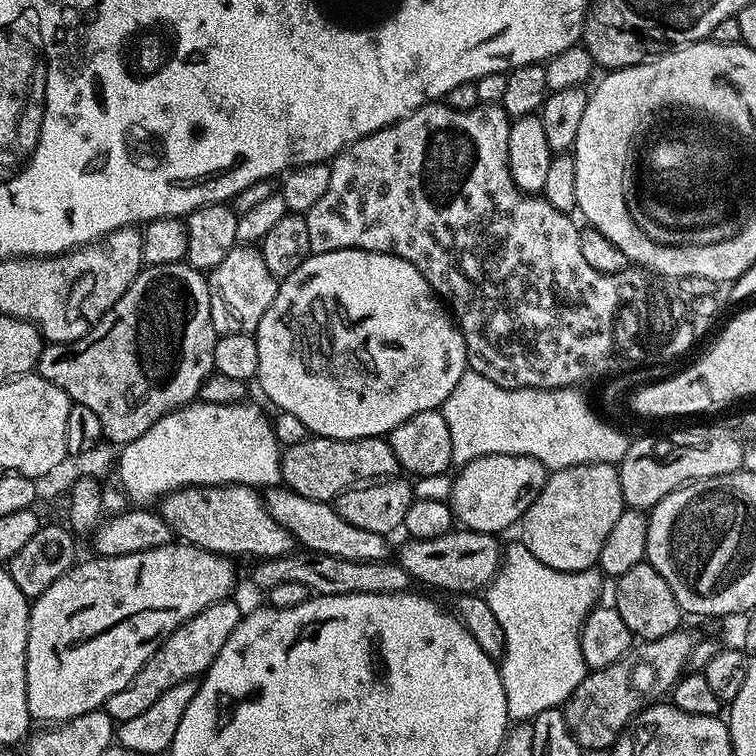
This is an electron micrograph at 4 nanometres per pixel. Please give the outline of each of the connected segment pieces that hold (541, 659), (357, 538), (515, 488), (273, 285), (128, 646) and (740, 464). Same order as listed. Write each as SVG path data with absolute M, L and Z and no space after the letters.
M515 542L503 549L502 567L486 589L486 599L498 626L504 635L504 654L499 657L498 667L502 686L506 690L506 710L509 721L531 722L542 710L560 708L567 704L574 690L588 675L590 669L582 658L580 631L593 608L601 603L600 591L605 577L595 567L577 572L559 572L546 562L538 562L523 542Z
M283 486L263 489L262 499L270 518L274 518L278 526L285 528L301 549L330 554L334 558L346 558L346 562L378 562L389 559L388 536L350 526L350 522L337 514L335 507L327 500L302 498L302 494L291 492Z
M494 454L463 465L452 482L450 507L453 517L469 532L501 534L511 524L519 525L526 510L538 498L550 472L542 462L529 456Z
M237 246L222 258L218 266L207 273L210 290L210 318L214 322L217 337L226 334L255 333L262 314L270 310L278 287L278 278L266 270L259 247Z
M173 542L166 546L142 550L138 554L96 556L91 559L81 559L73 564L69 572L62 574L62 578L58 578L58 582L54 582L54 586L50 586L42 595L35 597L30 604L28 649L26 650L26 702L28 703L28 713L32 716L33 721L40 723L41 720L44 723L41 725L44 726L65 724L66 721L78 718L87 712L103 709L105 702L114 694L118 694L118 690L126 690L126 686L130 686L134 674L138 674L138 670L142 670L142 666L146 666L148 659L155 654L158 646L162 646L162 642L168 635L174 630L178 630L178 626L182 626L190 618L194 618L194 614L206 610L211 604L217 604L219 600L229 599L233 595L232 587L236 584L236 568L232 565L235 563L229 557L220 556L217 552L207 552L198 546L183 542Z
M720 426L717 428L684 428L681 432L670 433L669 436L644 436L641 440L633 439L618 465L624 503L632 510L650 510L655 504L662 502L662 498L666 498L666 494L684 487L686 484L739 472L745 467L744 448L743 443L736 438L728 437L724 433L723 427Z

